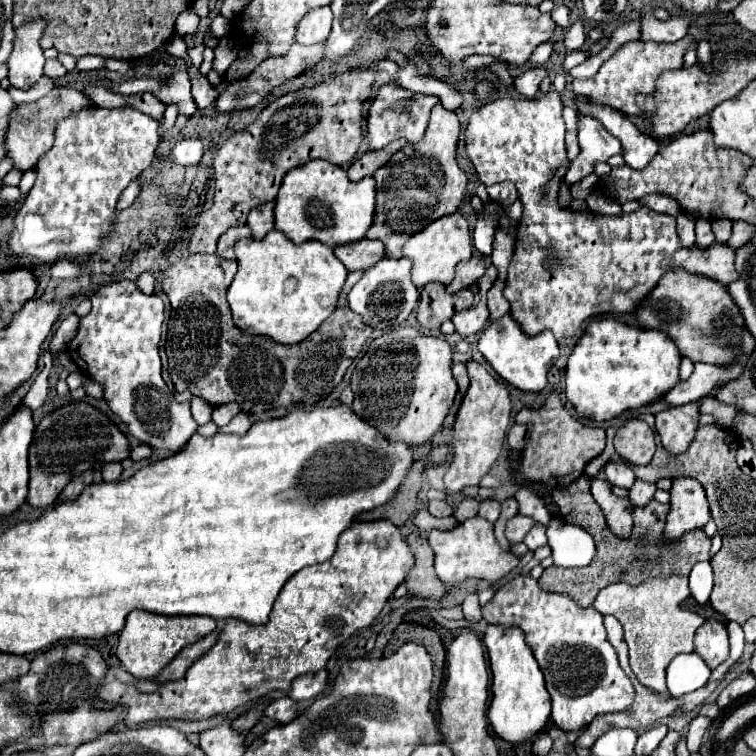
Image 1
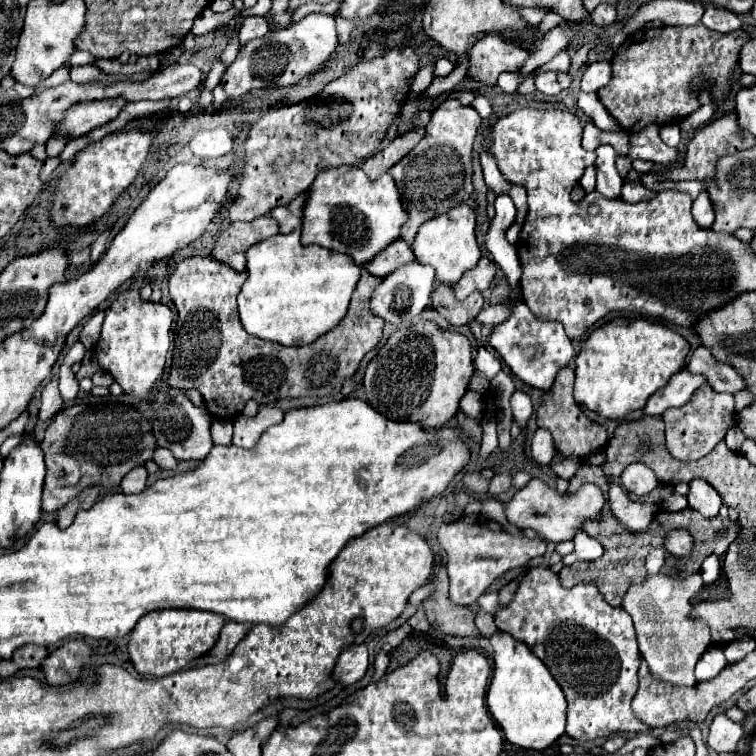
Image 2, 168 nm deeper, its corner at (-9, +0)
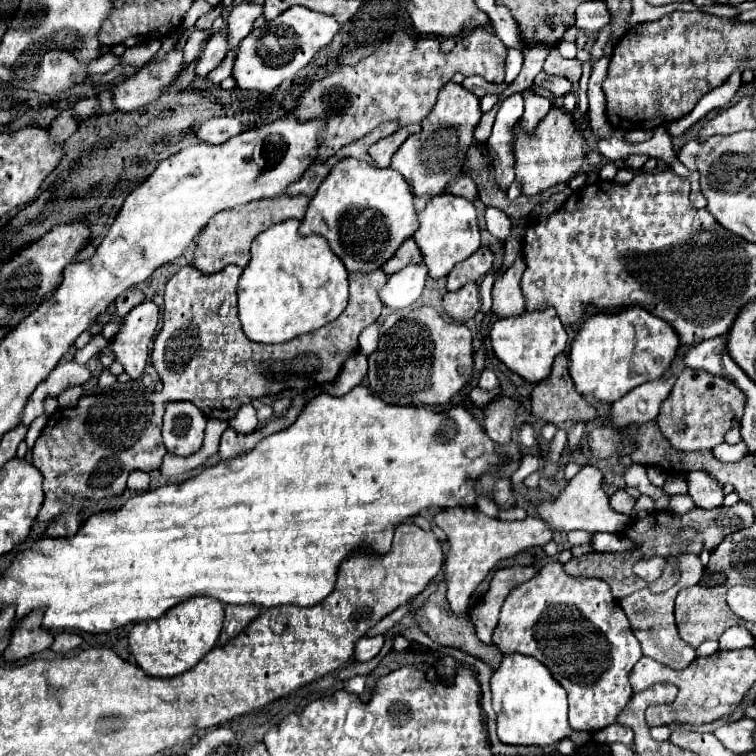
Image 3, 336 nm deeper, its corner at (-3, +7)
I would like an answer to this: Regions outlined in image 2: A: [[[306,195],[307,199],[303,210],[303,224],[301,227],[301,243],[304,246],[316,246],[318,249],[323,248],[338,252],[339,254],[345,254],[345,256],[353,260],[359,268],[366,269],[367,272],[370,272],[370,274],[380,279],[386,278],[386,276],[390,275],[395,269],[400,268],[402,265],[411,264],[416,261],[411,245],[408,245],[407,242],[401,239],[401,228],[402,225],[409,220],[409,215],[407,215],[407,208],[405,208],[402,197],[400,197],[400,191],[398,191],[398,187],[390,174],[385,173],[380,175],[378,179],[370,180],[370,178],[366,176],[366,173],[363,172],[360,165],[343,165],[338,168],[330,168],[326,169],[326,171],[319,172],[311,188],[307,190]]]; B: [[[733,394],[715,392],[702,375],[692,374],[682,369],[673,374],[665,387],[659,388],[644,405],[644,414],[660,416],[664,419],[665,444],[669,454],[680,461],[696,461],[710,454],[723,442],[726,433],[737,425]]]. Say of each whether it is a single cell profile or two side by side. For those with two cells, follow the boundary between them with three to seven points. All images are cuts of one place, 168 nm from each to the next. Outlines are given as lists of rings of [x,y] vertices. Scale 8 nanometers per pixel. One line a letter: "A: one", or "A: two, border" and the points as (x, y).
A: two, border (400, 239), (389, 243), (370, 259), (363, 268)
B: two, border (706, 384), (704, 383), (700, 386), (682, 405), (670, 407), (661, 414)

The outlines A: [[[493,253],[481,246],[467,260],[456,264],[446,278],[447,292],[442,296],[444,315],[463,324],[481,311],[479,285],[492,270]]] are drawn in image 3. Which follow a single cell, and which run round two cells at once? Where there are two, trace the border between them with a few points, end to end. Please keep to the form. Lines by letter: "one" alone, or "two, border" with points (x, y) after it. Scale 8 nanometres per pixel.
A: two, border (479, 283), (470, 280), (460, 288), (447, 292)

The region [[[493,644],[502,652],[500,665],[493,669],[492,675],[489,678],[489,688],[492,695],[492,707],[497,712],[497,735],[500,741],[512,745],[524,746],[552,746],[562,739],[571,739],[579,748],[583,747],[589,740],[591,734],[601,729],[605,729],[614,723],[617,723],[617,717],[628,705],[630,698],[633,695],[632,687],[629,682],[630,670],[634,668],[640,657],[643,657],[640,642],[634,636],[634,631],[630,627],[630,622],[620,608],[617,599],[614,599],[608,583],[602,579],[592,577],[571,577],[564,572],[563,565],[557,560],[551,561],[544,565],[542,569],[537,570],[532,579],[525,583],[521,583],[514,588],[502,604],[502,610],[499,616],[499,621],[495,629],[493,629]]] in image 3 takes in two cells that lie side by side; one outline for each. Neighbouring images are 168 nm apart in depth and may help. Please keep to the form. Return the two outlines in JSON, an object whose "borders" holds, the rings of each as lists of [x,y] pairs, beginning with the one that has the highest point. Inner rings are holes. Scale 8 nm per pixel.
{"borders":[[[[557,558],[509,593],[493,629],[492,641],[502,654],[516,652],[529,655],[545,665],[567,694],[570,727],[576,732],[591,734],[617,723],[617,717],[633,695],[629,682],[630,670],[643,657],[640,642],[634,636],[619,602],[612,596],[608,583],[592,577],[571,577],[564,572]]],[[[504,653],[500,665],[489,678],[492,707],[497,712],[497,735],[512,745],[552,746],[562,739],[571,739],[579,748],[591,740],[591,733],[576,732],[569,725],[569,704],[562,685],[552,677],[540,661],[520,653]]]]}

